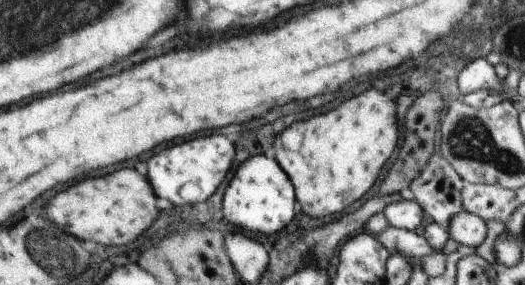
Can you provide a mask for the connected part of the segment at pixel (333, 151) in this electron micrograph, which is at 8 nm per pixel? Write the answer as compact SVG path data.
M367 89L365 93L343 101L337 109L331 109L305 121L297 121L291 131L285 131L281 133L281 137L277 137L274 151L283 173L295 189L295 199L301 203L301 211L313 219L323 219L345 211L353 201L361 199L371 189L371 185L379 177L383 163L395 149L395 139L397 129L393 101L375 89Z

